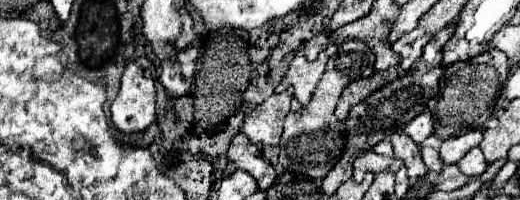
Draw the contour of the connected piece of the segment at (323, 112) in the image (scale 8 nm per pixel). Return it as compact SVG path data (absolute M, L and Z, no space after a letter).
M350 40L338 46L338 52L332 54L328 60L326 72L322 74L310 104L300 112L290 112L284 118L284 134L280 138L280 156L278 156L278 164L282 170L290 170L294 174L304 174L308 178L320 180L340 160L342 150L346 146L346 128L334 116L334 108L342 90L350 82L372 74L372 64L374 64L374 54L370 54L364 42Z

